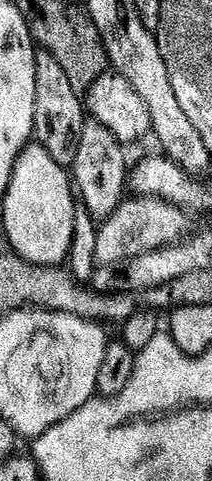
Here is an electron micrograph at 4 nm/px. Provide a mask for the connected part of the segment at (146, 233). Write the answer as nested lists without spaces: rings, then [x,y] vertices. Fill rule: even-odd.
[[[125,198],[118,210],[99,224],[96,262],[99,265],[114,265],[118,261],[126,261],[130,257],[179,243],[189,230],[188,219],[189,216],[183,209],[161,199]]]

